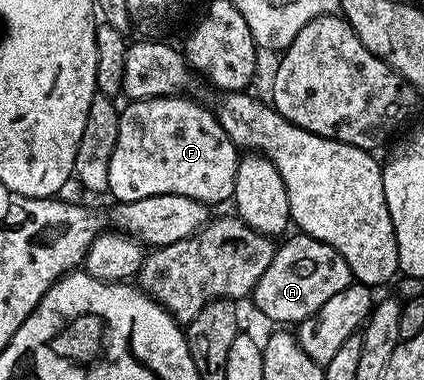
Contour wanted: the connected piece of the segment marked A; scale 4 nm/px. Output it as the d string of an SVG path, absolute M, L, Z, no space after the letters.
M295 233L292 239L284 238L276 246L273 261L269 261L269 269L261 273L261 281L257 281L253 292L255 307L275 325L298 325L304 323L329 297L341 293L353 282L349 265L345 265L345 257L337 253L329 245L317 241L302 233Z

